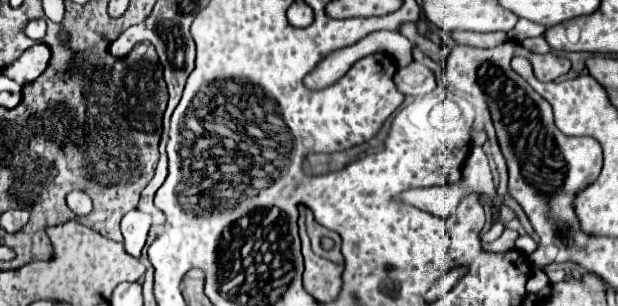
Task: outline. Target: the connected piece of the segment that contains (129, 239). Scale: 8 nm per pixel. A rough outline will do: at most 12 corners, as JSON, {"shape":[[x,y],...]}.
{"shape":[[130,210],[122,218],[126,250],[140,258],[152,216]]}

